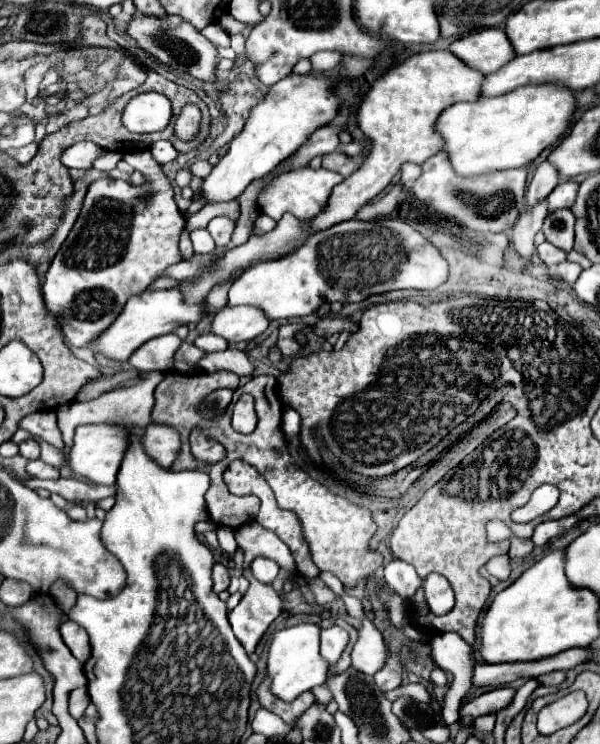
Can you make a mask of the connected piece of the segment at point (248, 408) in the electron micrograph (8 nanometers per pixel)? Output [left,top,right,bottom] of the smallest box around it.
[233,394,257,434]

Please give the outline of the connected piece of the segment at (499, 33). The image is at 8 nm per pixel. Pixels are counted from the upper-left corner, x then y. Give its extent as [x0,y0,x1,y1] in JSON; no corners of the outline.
[449,28,513,74]

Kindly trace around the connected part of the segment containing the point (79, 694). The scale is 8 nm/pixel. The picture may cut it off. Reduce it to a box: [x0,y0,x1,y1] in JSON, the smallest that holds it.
[69,688,91,720]

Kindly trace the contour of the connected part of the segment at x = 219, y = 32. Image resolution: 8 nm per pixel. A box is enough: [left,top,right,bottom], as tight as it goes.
[201,22,231,48]

